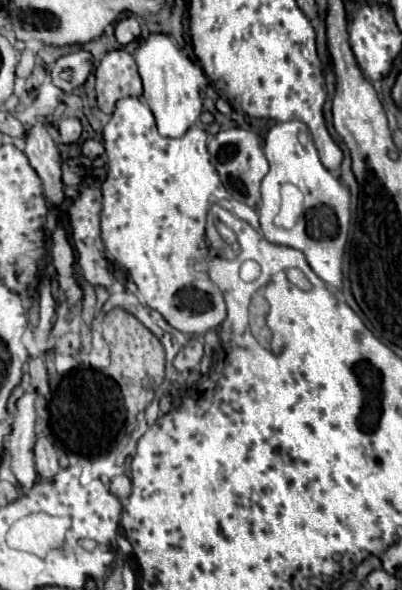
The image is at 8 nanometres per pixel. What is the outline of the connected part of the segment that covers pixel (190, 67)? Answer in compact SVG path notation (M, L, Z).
M151 33L137 47L135 61L143 81L143 97L155 115L159 133L165 137L181 137L203 111L201 91L207 87L203 69L183 55L181 47L167 33Z

